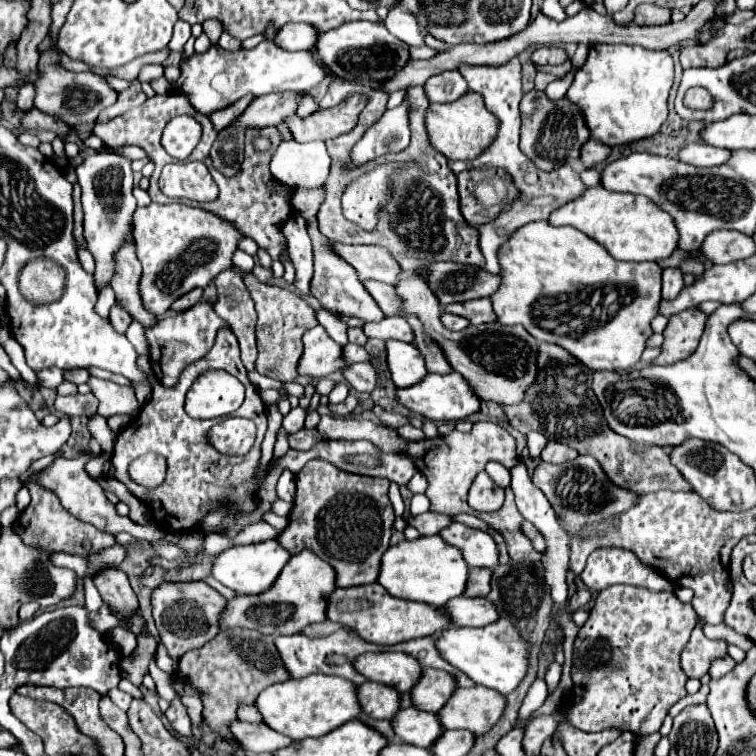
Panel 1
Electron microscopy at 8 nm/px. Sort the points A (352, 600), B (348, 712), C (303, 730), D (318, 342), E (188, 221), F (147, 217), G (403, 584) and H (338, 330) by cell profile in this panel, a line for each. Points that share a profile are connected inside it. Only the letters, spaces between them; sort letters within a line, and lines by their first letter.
A
B C
D
E F
G
H

